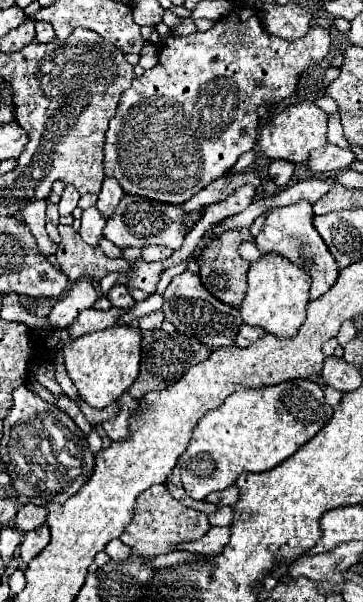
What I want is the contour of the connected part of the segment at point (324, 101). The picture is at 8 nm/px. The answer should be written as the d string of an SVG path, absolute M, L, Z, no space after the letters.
M321 94L321 96L317 96L317 100L315 100L315 104L319 104L319 106L323 108L323 112L325 112L327 116L331 116L331 114L339 114L339 106L337 106L337 102L335 102L333 98L329 98L329 96L325 96L325 94Z

